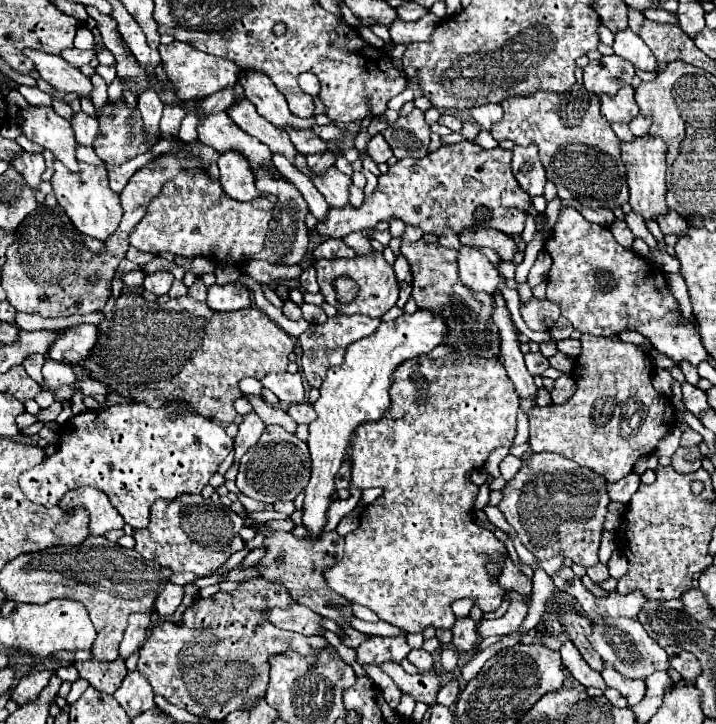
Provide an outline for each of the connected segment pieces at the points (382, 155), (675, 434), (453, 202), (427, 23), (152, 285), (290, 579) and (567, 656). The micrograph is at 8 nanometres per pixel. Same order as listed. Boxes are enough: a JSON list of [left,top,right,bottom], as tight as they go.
[[367,133,393,164],[655,428,681,456],[317,142,531,238],[389,12,439,44],[143,270,173,296],[261,530,353,624],[559,640,603,686]]

